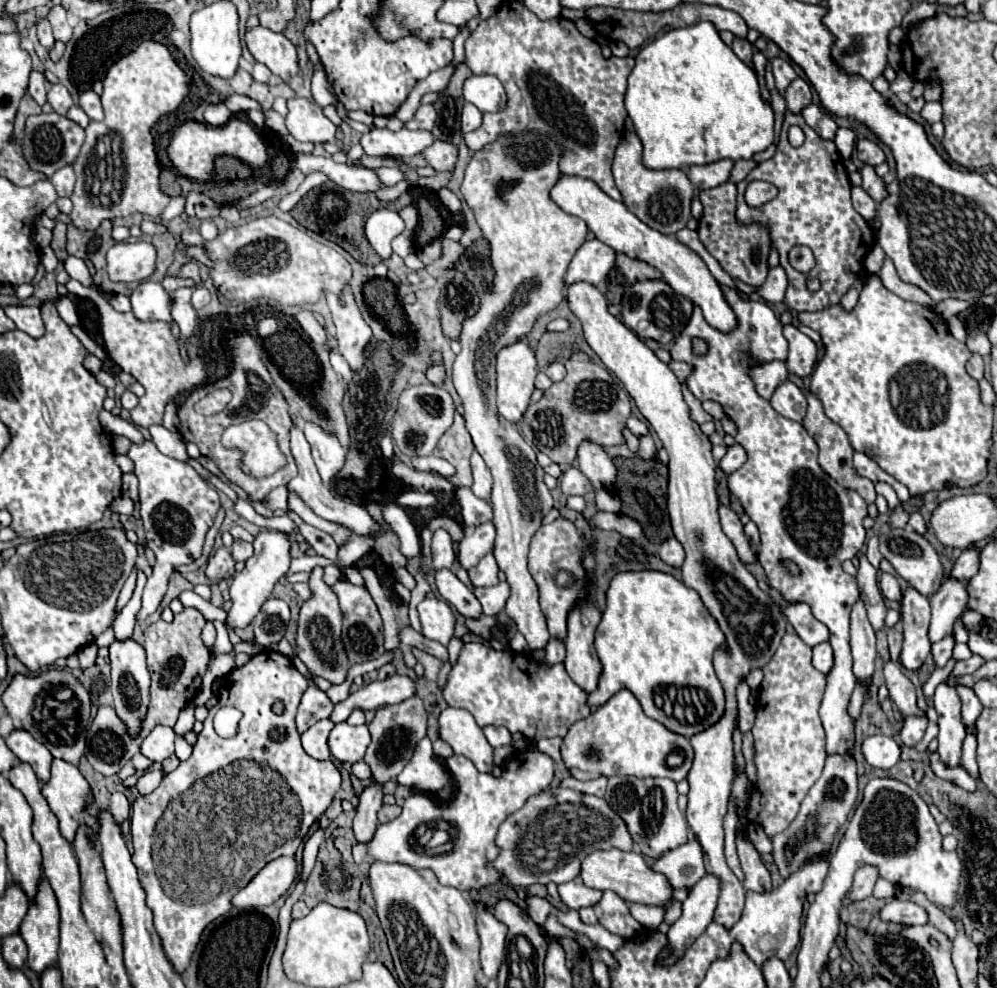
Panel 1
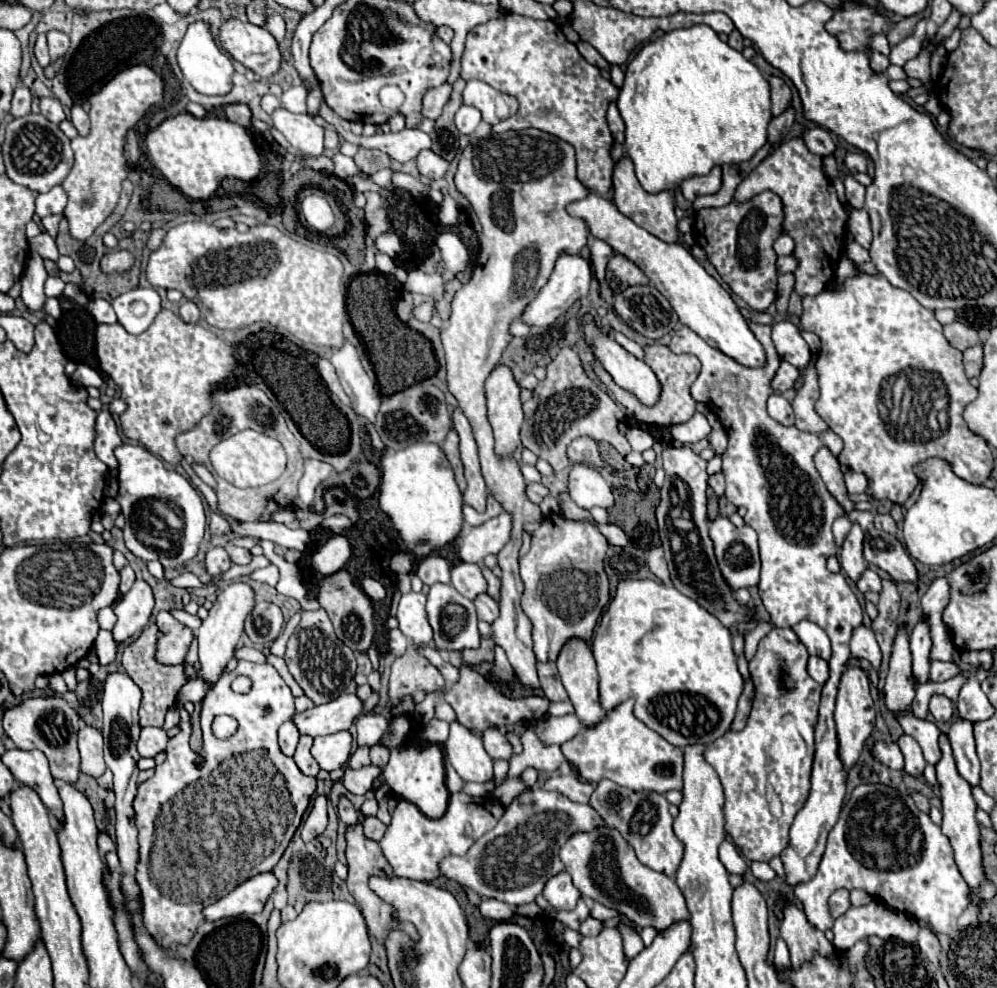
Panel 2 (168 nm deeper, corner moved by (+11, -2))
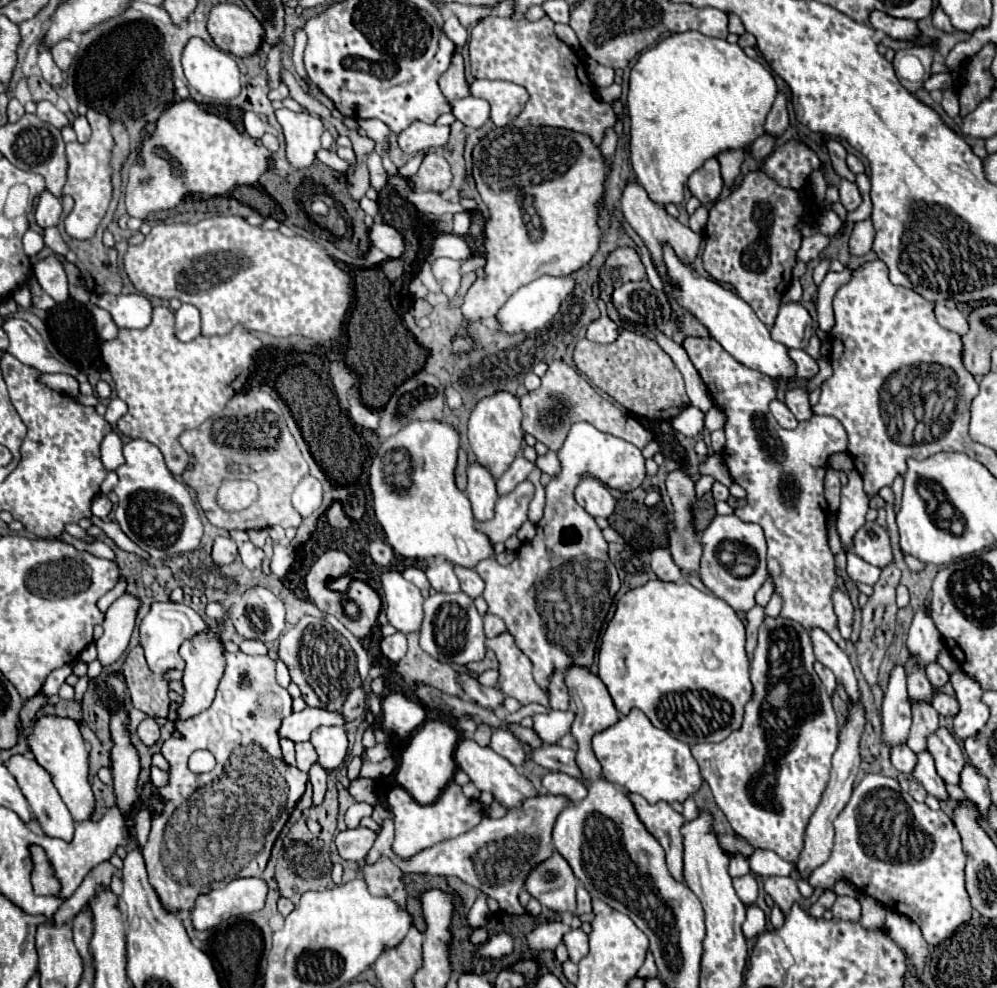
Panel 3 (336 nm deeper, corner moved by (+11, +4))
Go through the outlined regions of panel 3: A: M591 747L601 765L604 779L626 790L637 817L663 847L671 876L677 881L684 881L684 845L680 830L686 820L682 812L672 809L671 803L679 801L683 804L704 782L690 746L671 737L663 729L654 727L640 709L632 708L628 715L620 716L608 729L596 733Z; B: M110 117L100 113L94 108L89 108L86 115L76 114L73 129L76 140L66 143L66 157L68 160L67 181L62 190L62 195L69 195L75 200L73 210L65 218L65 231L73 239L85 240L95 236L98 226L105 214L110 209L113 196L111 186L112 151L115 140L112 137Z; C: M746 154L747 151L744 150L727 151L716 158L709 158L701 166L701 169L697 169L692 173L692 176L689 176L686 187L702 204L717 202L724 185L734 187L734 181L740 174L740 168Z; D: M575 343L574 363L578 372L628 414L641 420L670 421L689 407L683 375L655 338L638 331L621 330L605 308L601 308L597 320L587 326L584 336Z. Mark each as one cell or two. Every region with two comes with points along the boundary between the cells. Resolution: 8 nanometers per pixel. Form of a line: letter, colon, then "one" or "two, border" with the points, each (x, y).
A: two, border (626, 792), (634, 792), (650, 803), (665, 800), (670, 804)
B: two, border (86, 115), (91, 127), (90, 134), (83, 143), (76, 140)
C: two, border (717, 158), (720, 174), (725, 184)
D: two, border (622, 330), (613, 340), (606, 343), (584, 337)

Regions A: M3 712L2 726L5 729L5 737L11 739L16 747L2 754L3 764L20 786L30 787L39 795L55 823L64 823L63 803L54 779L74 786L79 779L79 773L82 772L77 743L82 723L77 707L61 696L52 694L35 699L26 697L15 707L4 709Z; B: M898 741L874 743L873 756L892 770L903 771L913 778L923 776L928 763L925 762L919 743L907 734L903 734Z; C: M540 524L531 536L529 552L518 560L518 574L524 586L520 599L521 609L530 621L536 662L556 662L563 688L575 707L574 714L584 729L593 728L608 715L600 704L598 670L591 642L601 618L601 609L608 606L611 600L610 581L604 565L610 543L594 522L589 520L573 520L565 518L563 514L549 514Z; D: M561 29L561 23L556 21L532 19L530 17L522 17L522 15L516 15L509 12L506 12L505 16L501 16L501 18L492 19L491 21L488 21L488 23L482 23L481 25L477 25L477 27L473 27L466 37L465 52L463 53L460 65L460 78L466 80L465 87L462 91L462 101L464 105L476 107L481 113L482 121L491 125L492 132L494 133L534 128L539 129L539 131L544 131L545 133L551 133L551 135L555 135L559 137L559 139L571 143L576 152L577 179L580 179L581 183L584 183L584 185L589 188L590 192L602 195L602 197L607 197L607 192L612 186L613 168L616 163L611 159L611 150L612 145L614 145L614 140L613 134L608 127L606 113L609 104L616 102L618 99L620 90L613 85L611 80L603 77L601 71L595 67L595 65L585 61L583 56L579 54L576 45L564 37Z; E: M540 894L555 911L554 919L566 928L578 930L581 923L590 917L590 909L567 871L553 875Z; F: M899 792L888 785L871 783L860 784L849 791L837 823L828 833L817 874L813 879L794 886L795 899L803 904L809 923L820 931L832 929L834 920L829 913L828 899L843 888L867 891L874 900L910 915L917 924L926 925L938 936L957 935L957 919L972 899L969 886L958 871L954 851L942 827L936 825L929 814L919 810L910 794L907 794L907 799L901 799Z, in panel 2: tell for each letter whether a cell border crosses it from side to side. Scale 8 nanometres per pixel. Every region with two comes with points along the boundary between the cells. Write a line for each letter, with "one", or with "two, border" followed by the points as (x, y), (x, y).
A: two, border (16, 748), (23, 750), (38, 749), (46, 758), (50, 773), (54, 778)
B: two, border (898, 743), (903, 757), (903, 770)
C: two, border (590, 643), (581, 638), (571, 638), (560, 649), (556, 661)
D: two, border (466, 80), (487, 82), (516, 99), (516, 112), (492, 126)
E: two, border (581, 897), (573, 908), (557, 909), (555, 911)
F: one

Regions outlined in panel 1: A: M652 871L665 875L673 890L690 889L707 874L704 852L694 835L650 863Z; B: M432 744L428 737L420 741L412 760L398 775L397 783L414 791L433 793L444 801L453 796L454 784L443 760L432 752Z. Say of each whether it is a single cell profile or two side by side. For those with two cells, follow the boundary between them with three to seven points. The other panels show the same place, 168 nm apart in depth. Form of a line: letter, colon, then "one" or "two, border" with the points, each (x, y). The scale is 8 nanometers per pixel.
A: one
B: one

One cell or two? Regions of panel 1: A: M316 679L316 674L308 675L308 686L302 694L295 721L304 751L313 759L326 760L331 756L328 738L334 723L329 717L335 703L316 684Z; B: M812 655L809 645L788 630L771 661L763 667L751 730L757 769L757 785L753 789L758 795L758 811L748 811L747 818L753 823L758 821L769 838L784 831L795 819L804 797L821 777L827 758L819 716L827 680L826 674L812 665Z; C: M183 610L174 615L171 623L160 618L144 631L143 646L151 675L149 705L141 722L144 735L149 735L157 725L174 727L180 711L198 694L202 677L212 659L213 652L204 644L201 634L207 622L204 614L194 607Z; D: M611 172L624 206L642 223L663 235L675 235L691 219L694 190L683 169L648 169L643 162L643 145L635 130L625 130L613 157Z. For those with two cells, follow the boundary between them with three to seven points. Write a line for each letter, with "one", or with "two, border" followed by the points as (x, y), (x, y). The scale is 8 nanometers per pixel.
A: two, border (328, 718), (320, 718), (301, 734)
B: one
C: one
D: one

